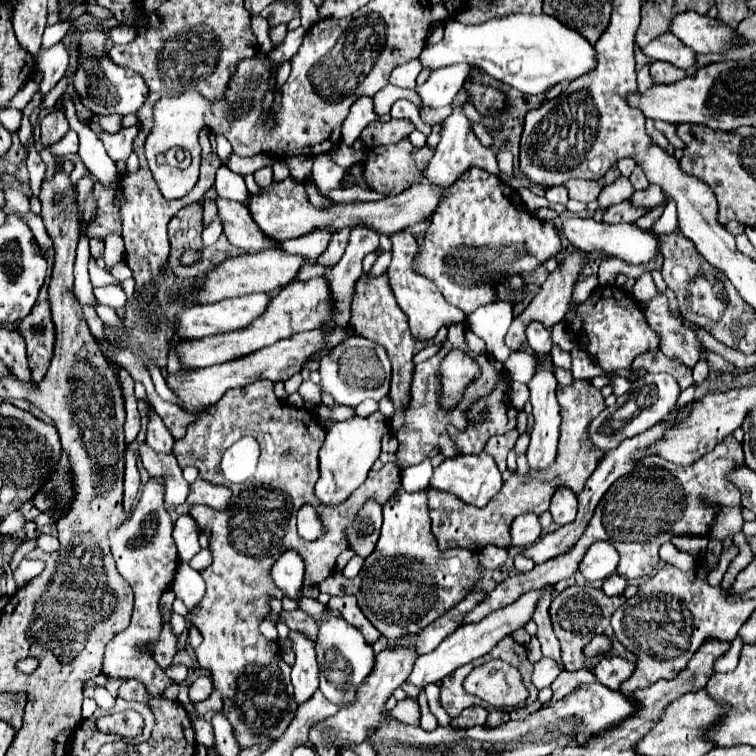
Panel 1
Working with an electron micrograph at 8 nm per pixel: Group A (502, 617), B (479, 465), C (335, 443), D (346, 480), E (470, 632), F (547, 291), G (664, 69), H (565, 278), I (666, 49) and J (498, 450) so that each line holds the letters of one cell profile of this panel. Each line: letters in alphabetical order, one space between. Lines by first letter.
A E
B
C D
F H
G
I
J

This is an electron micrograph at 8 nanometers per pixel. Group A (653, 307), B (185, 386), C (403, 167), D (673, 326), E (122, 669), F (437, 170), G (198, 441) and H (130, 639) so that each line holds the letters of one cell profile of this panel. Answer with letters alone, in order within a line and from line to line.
A D
B
C
E H
F
G

